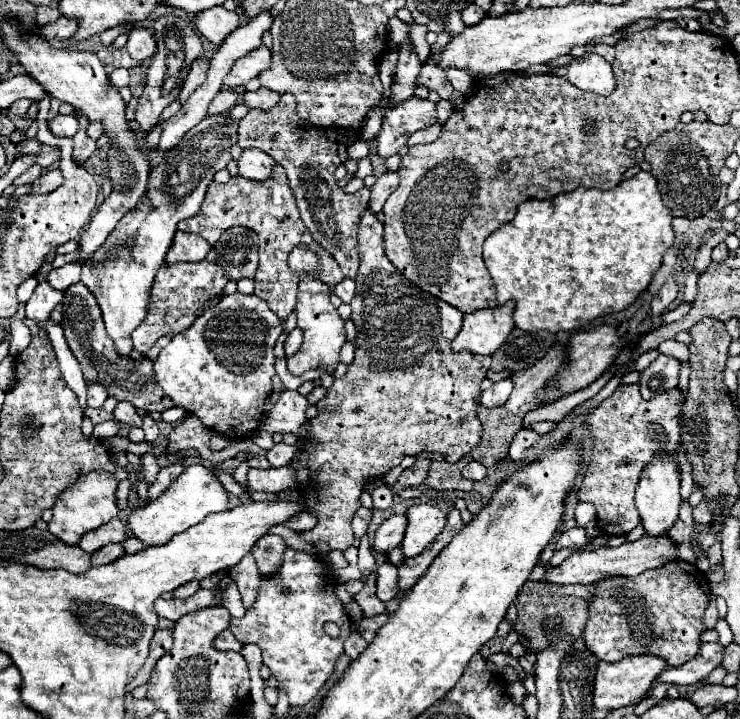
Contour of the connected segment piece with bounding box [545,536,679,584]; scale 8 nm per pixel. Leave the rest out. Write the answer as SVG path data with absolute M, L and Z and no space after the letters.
M643 536L641 540L625 542L619 548L597 548L591 552L577 550L561 566L547 568L545 580L553 584L591 584L605 576L637 576L649 568L657 568L663 566L665 562L677 560L677 550L679 544L673 542L669 536L661 536L661 538Z

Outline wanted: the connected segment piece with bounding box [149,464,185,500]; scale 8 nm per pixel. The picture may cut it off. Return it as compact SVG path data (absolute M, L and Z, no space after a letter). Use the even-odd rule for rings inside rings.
M173 464L173 466L161 468L157 474L157 480L149 486L149 500L155 500L157 496L161 496L171 486L171 482L183 472L183 468L185 468L183 464Z

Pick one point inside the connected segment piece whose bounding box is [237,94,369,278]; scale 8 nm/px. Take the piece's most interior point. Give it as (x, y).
(309, 159)

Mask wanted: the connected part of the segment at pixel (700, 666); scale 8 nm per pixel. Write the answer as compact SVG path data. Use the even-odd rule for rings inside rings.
M719 642L701 644L699 654L677 668L667 668L657 680L653 680L653 686L657 684L673 684L673 686L687 686L703 680L711 670L715 670L723 660L723 646Z

